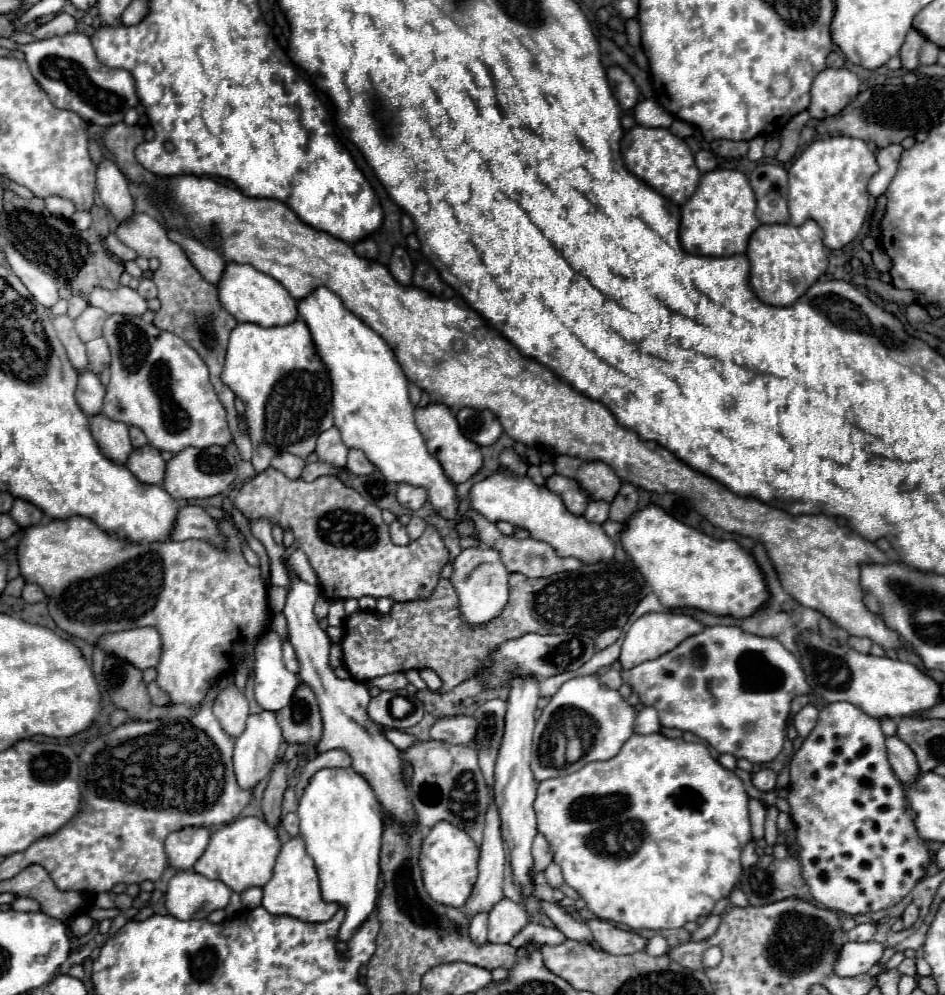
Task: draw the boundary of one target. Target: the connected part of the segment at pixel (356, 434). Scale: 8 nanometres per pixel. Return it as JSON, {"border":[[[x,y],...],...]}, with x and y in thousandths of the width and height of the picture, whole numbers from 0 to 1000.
{"border":[[[335,289],[316,302],[316,318],[331,334],[335,356],[344,362],[352,382],[352,418],[354,428],[367,450],[382,452],[410,484],[435,486],[452,492],[452,505],[460,517],[481,525],[486,541],[505,541],[501,521],[486,519],[486,498],[481,486],[469,474],[465,462],[454,456],[450,442],[439,428],[439,408],[433,404],[431,380],[407,342],[369,314],[357,295]]]}

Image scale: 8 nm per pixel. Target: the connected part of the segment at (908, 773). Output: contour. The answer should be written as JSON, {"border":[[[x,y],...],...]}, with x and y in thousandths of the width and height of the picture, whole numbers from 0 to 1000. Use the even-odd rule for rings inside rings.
{"border":[[[941,740],[939,742],[939,756],[941,756],[943,772],[949,778],[949,782],[956,788],[964,788],[975,776],[966,754],[956,744],[951,744],[949,740]]]}

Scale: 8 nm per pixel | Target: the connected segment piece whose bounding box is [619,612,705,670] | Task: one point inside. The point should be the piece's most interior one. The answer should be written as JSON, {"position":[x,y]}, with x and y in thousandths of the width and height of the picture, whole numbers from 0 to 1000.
{"position":[690,638]}

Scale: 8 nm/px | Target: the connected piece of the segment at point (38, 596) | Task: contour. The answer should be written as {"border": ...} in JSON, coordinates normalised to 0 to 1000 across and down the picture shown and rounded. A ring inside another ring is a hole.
{"border":[[[26,587],[24,603],[26,605],[43,605],[43,603],[48,603],[48,597],[39,587]]]}

